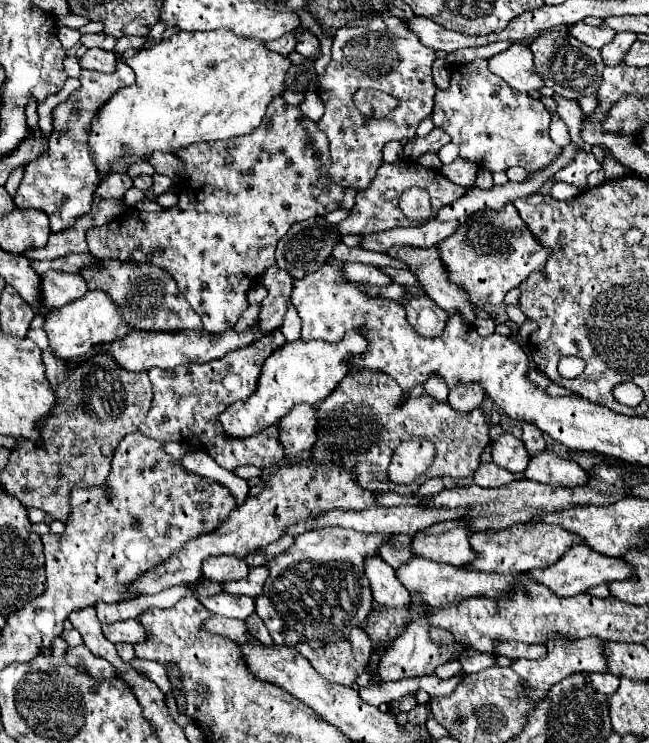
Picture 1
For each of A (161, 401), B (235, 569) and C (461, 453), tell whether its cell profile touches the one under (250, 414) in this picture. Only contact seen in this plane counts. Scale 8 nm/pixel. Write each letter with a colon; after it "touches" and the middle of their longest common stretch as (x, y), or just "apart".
A: touches (246, 399)
B: apart
C: touches (331, 392)

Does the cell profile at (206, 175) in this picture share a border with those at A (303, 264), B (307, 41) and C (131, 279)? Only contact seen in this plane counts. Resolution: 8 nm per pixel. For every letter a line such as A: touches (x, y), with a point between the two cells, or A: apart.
A: touches (287, 232)
B: apart
C: touches (171, 277)

